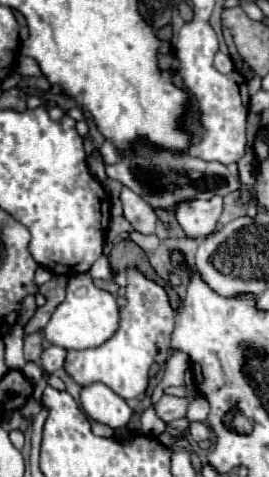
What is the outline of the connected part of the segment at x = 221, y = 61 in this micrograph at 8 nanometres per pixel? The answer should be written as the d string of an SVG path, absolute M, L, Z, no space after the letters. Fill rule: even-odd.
M222 52L216 54L216 58L214 58L214 66L216 66L216 70L222 72L222 74L228 74L228 72L234 70L234 64L232 64L230 56L226 56L226 54L222 54Z

